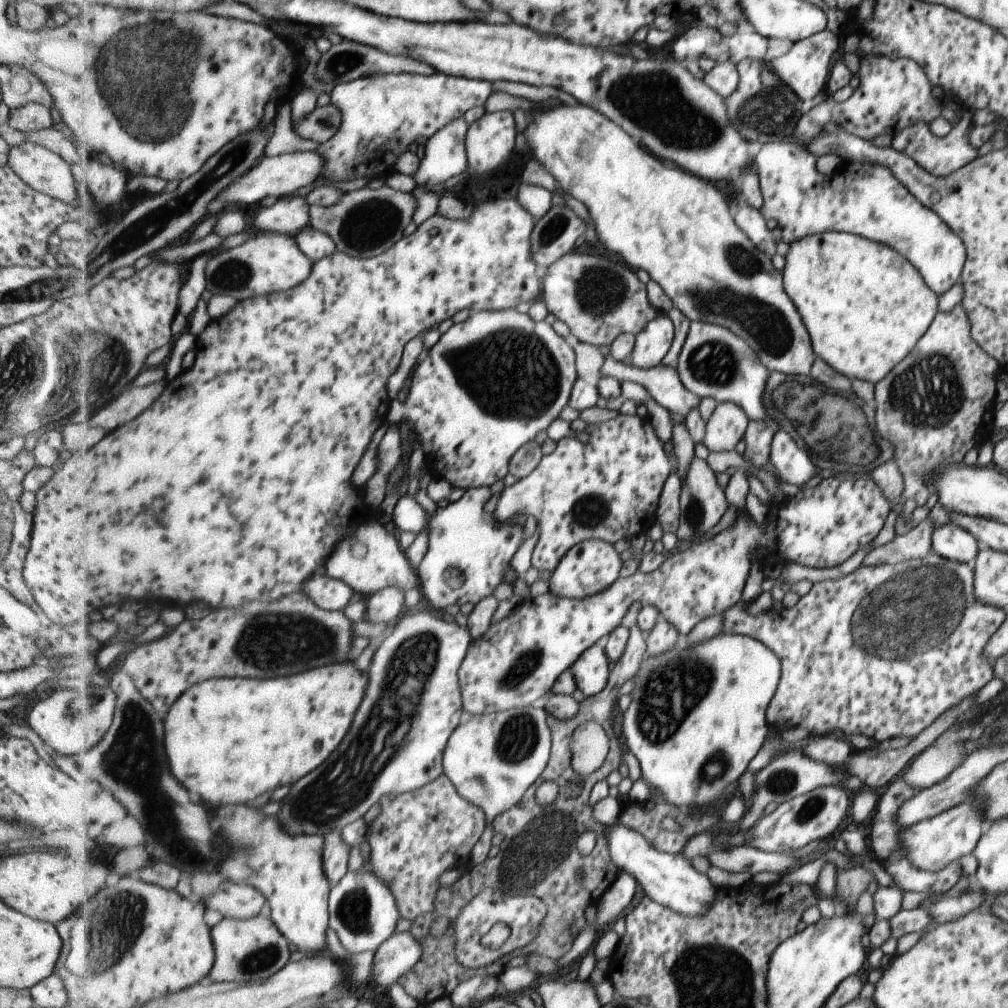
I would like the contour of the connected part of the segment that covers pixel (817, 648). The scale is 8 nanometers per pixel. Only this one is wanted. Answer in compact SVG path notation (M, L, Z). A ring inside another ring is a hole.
M927 553L921 560L909 560L907 562L893 565L885 564L880 566L862 566L850 574L837 578L836 580L821 580L811 586L811 590L788 610L782 609L780 612L769 610L749 616L741 603L733 608L729 608L724 614L723 634L744 635L748 638L758 639L759 642L769 647L778 659L782 662L782 678L779 678L779 685L775 690L774 697L771 698L770 705L767 706L767 722L775 730L784 730L798 726L805 728L809 732L808 736L821 736L821 734L832 734L833 730L841 730L845 736L852 734L862 734L873 741L881 743L890 741L897 737L917 737L939 714L943 714L947 708L957 706L963 698L967 698L971 692L979 691L993 677L992 664L983 658L981 650L995 630L999 629L1001 622L1005 621L1005 615L999 608L981 604L976 598L971 596L971 566L969 564L959 564L959 562L943 559L938 555Z

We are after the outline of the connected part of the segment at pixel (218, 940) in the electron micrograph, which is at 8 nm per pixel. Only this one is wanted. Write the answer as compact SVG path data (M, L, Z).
M272 917L224 918L212 929L212 938L216 958L209 980L215 982L257 981L274 976L290 964L290 942L279 931Z

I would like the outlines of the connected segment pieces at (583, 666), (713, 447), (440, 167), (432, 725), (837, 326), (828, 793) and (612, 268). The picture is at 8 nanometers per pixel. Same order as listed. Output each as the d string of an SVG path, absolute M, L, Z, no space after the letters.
M605 640L599 641L575 662L571 670L584 697L595 697L603 693L610 680L609 663Z
M721 402L717 403L706 424L704 445L707 449L710 452L731 452L743 440L749 419L743 414L741 406L733 402Z
M461 118L427 140L421 166L411 176L417 187L444 184L454 176L467 174L466 137L469 128L465 118Z
M416 612L400 619L373 658L369 686L351 734L347 734L343 746L339 746L321 768L307 774L307 778L301 778L285 798L279 818L283 818L287 830L293 830L293 834L327 836L363 819L383 796L397 797L412 792L444 774L446 748L461 724L459 720L464 711L459 670L473 640L468 627L459 626L455 621L445 622L429 612Z
M838 231L817 232L789 242L784 258L783 286L787 286L791 303L799 306L798 314L803 314L803 322L811 330L814 356L849 380L860 379L873 385L883 380L937 316L937 296L927 288L917 270L885 244Z
M834 785L821 786L818 790L801 794L799 797L779 804L771 814L763 814L744 832L743 846L769 853L797 852L797 848L809 844L811 840L831 836L831 832L845 818L847 808L849 808L849 796L845 788L841 790Z
M569 252L549 267L543 279L543 300L549 313L566 323L570 334L581 342L611 347L624 333L642 333L659 314L649 298L647 286L623 262L601 254Z

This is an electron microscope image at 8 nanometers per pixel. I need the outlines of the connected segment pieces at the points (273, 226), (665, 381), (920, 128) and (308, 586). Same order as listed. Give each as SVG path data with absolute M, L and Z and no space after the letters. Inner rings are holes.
M284 195L267 210L259 212L255 228L263 232L277 232L296 237L306 229L311 220L311 206L307 196L292 197Z
M609 353L605 362L603 362L603 366L601 366L601 377L617 378L619 382L631 381L642 385L656 403L664 407L671 415L681 414L687 416L691 414L691 410L695 410L695 408L698 410L699 402L702 399L699 394L693 394L693 392L685 388L677 369L665 366L663 363L655 366L655 368L645 370L645 368L633 365L625 366L621 362L617 362Z
M962 108L958 123L952 124L951 131L941 138L931 134L928 126L923 122L917 122L915 126L907 126L892 138L890 148L911 158L911 161L929 174L944 178L951 172L970 164L977 157L977 150L971 148L967 142L968 131L971 130L972 126L972 114L973 111Z
M326 574L314 575L305 582L304 591L319 608L327 611L343 611L356 591L343 582Z

